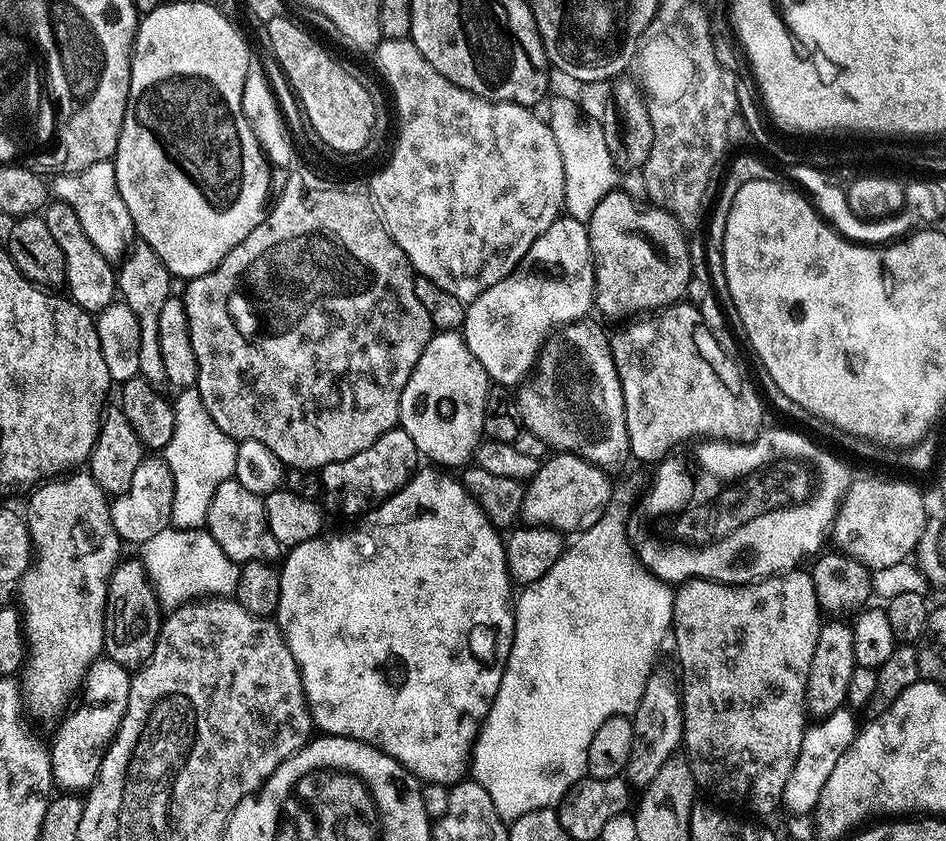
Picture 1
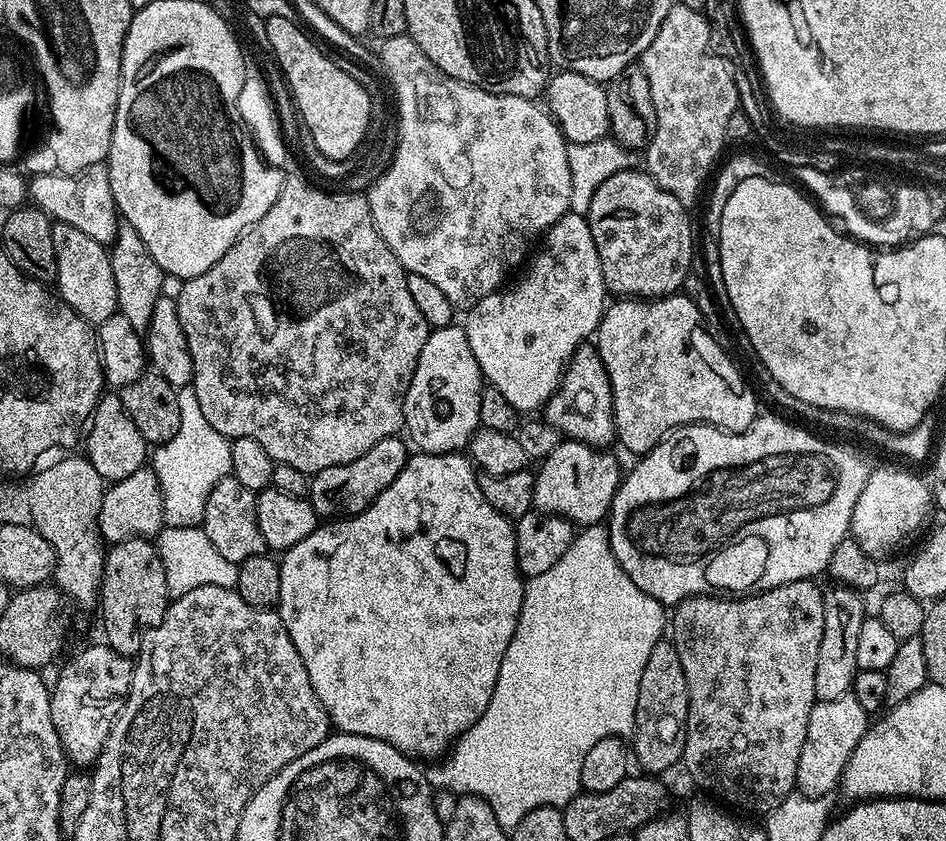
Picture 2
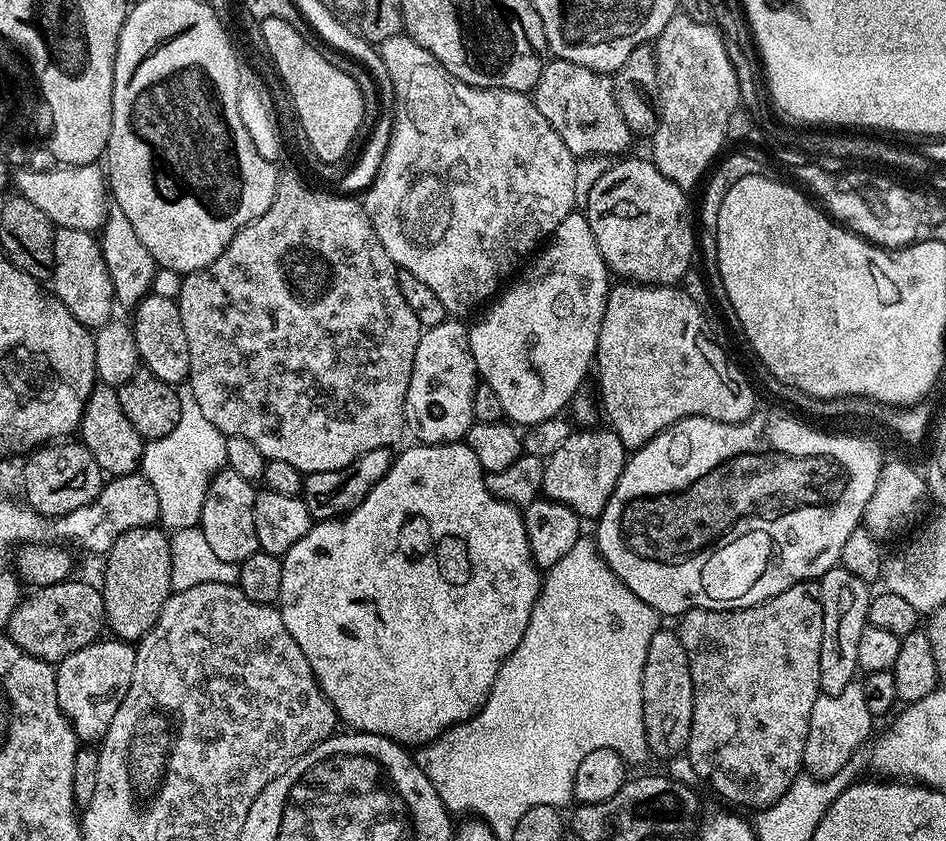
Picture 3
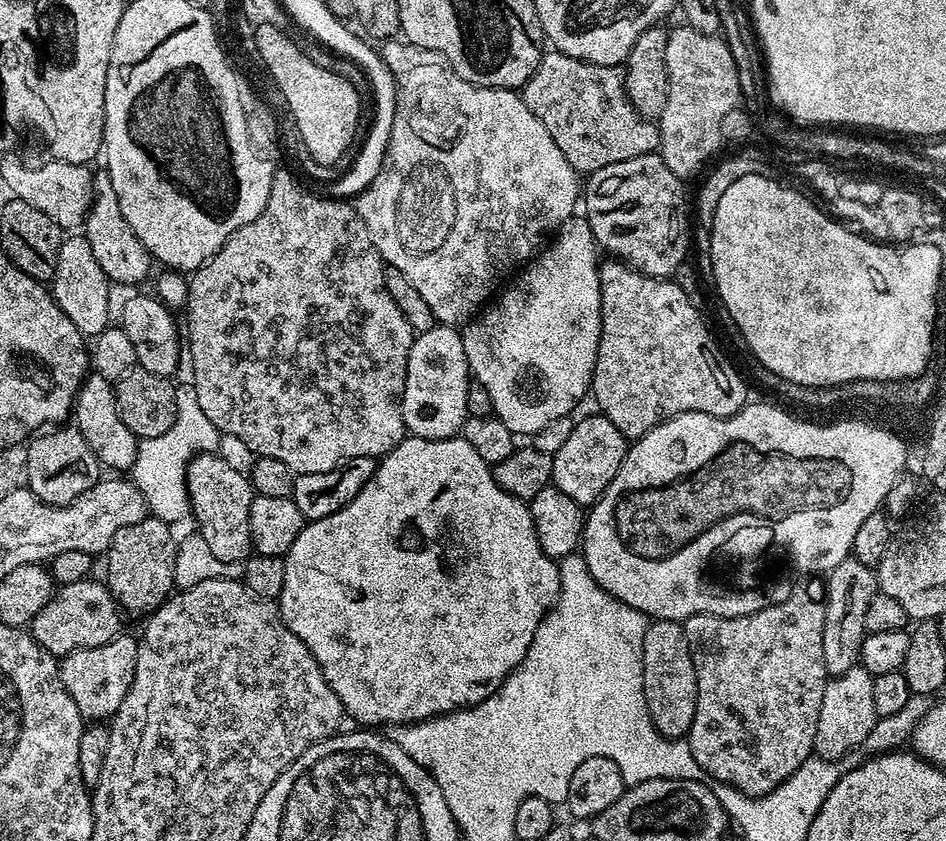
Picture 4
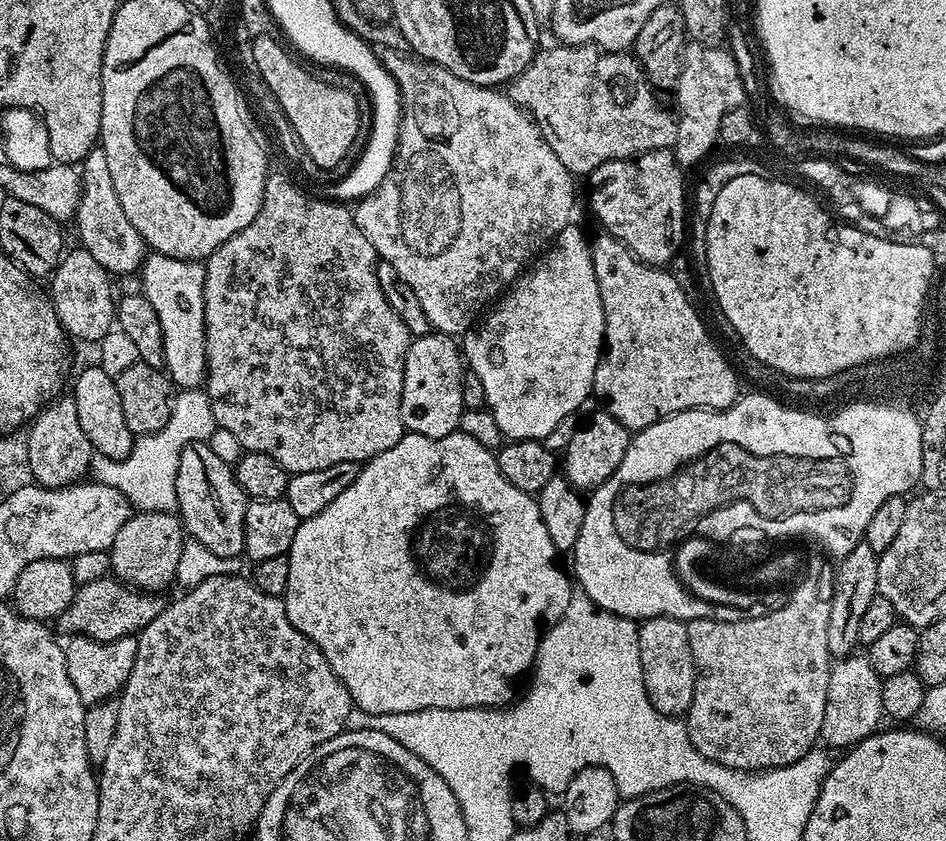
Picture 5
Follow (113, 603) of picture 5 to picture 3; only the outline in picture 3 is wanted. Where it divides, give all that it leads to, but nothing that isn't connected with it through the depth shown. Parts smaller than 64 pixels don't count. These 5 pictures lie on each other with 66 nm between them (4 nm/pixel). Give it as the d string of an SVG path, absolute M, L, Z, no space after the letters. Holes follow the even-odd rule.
M69 578L54 586L37 588L31 593L33 596L25 595L14 610L6 635L26 654L55 666L74 654L74 650L82 650L82 646L92 644L105 631L101 589L76 579Z

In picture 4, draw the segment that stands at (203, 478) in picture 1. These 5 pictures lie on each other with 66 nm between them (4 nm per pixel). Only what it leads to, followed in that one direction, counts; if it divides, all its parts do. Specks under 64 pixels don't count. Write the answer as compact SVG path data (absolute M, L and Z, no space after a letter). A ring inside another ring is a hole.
M181 383L176 390L178 414L174 426L166 430L166 434L158 434L158 438L146 438L140 441L134 466L130 470L132 483L142 490L148 502L148 511L167 524L176 526L183 516L190 512L188 503L188 464L198 452L216 452L220 446L222 433L216 429L214 422L202 414L202 406L198 406L198 394L191 383Z

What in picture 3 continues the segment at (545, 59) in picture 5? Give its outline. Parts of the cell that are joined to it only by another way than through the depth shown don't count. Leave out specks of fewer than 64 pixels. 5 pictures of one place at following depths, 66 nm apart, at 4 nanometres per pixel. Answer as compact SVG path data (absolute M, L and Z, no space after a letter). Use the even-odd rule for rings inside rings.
M549 59L532 91L539 113L562 138L563 144L577 158L587 156L620 156L634 137L614 102L611 77L592 72L565 60Z

